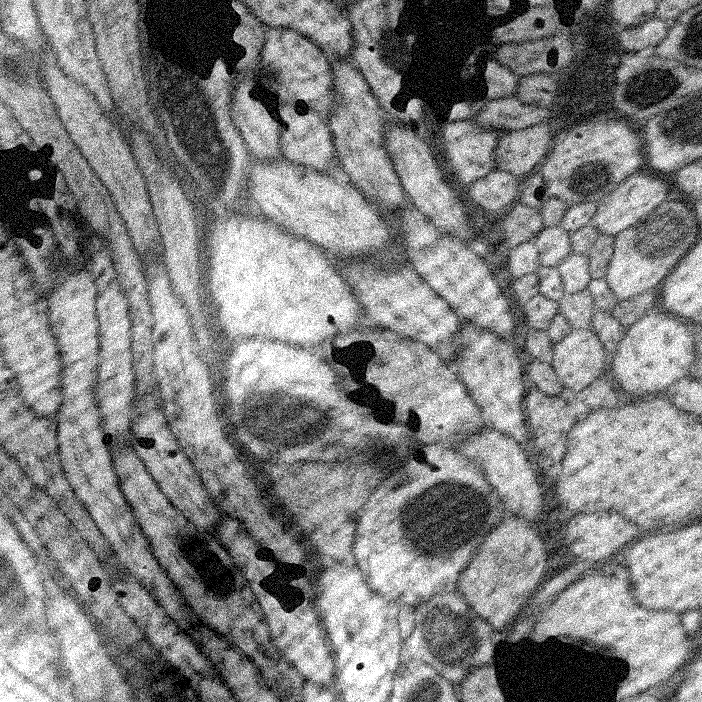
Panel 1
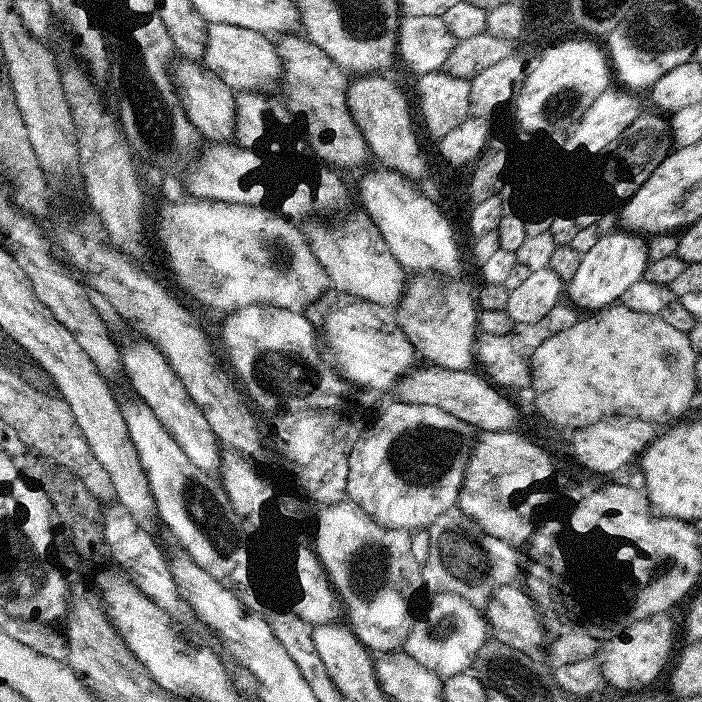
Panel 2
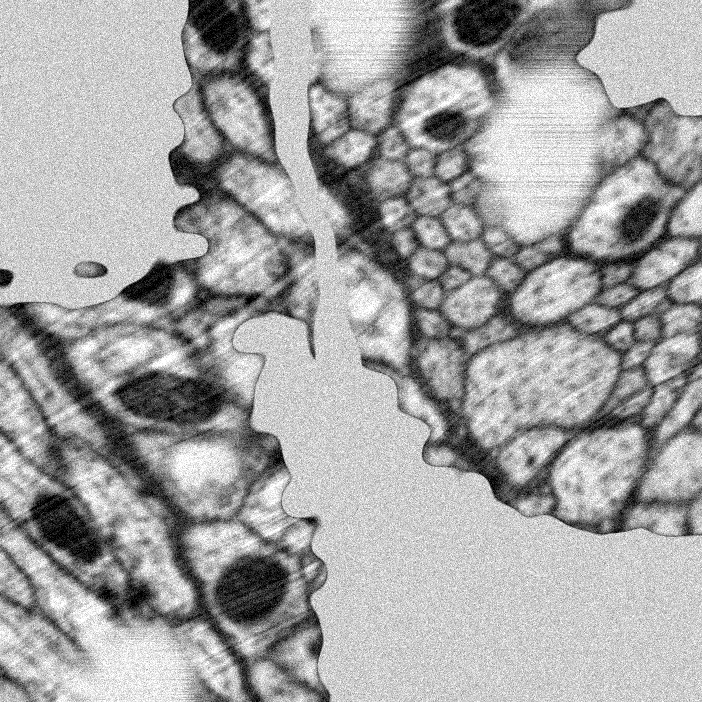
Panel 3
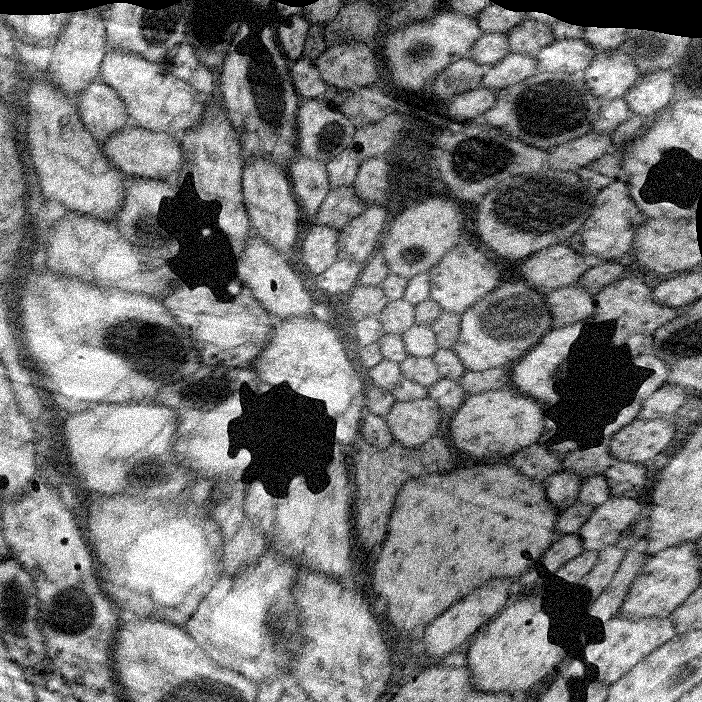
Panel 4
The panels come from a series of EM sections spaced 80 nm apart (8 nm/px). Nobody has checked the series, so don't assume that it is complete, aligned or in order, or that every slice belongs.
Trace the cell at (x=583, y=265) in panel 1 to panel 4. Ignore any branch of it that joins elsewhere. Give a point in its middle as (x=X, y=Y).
(x=419, y=340)

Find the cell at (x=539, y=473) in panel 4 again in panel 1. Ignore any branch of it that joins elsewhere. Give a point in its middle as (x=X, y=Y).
(x=690, y=396)

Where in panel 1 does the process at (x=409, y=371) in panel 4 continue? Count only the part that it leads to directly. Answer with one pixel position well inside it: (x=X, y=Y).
(x=579, y=310)

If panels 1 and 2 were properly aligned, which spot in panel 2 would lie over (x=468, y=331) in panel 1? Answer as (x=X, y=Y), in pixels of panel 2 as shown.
(x=424, y=298)

